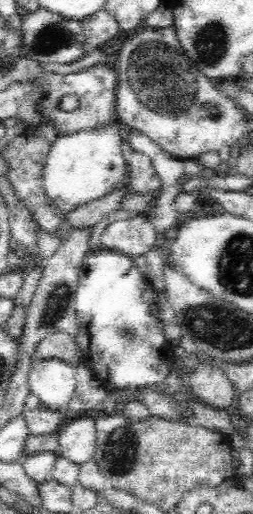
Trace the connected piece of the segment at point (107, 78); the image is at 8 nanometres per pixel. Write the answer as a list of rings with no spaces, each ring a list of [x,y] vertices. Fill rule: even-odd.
[[[106,64],[88,68],[88,70],[78,70],[70,74],[58,74],[58,72],[40,72],[38,76],[32,76],[28,82],[36,82],[36,86],[42,88],[42,98],[34,102],[34,108],[40,116],[44,116],[46,126],[52,126],[56,130],[56,136],[66,138],[78,132],[90,132],[90,130],[104,130],[106,126],[118,122],[112,106],[116,102],[114,90],[118,88],[118,76],[114,68],[108,68]],[[64,96],[76,96],[78,106],[72,112],[64,112],[60,108],[60,100]]]

